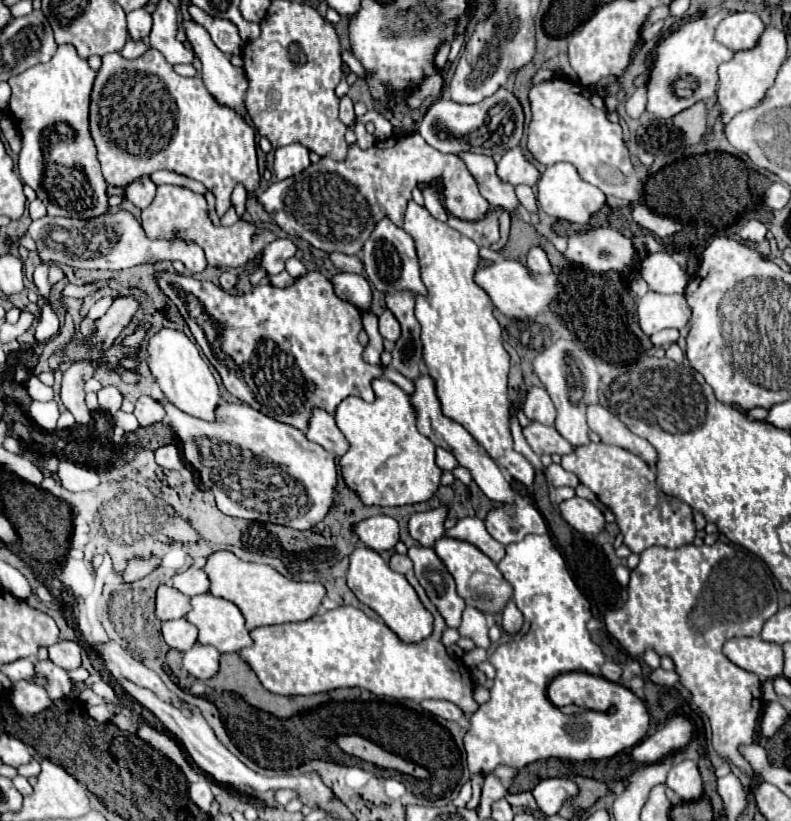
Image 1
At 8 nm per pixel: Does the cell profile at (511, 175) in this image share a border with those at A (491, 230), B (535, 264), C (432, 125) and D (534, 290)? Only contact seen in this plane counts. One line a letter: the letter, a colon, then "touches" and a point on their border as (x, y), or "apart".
A: apart
B: apart
C: touches (507, 150)
D: apart

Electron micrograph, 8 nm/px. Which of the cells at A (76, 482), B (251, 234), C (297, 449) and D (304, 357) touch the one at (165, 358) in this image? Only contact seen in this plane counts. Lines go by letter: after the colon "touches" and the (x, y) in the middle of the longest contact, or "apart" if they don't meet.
A: apart
B: apart
C: touches (189, 413)
D: touches (200, 350)

